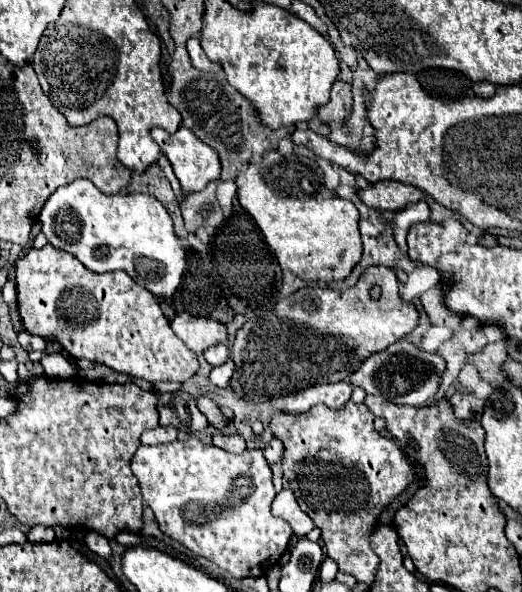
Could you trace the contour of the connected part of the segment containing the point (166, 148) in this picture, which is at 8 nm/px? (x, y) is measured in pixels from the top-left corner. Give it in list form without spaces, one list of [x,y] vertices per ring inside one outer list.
[[[155,127],[155,129],[151,129],[151,135],[153,135],[153,139],[157,141],[157,145],[161,147],[161,151],[169,157],[171,167],[173,167],[173,173],[175,173],[175,177],[179,179],[181,195],[177,197],[177,201],[183,201],[189,193],[201,191],[207,183],[219,179],[221,163],[219,163],[217,153],[215,153],[209,145],[205,145],[203,141],[199,141],[199,139],[191,133],[191,129],[187,129],[187,127],[179,127],[177,133],[171,135],[171,133],[167,133],[167,131]]]

